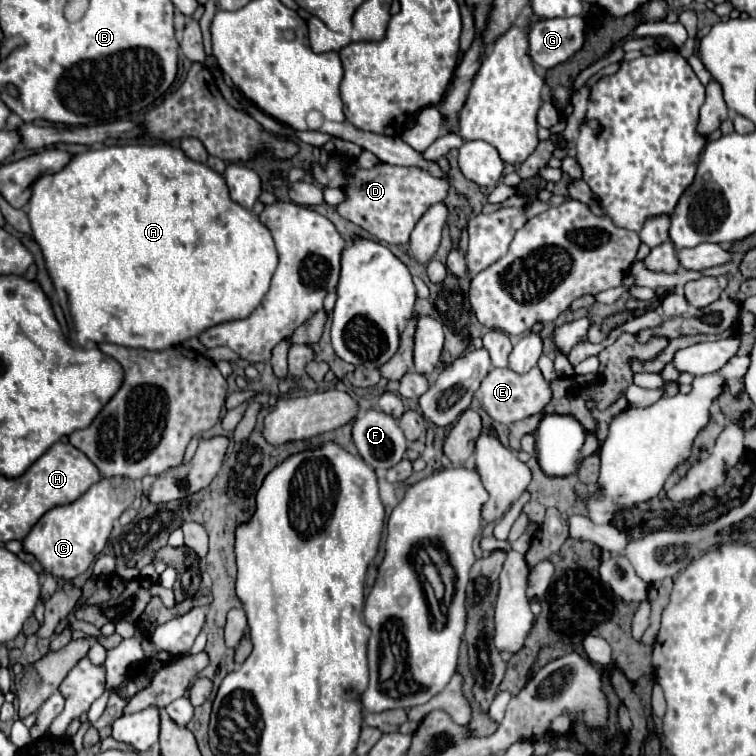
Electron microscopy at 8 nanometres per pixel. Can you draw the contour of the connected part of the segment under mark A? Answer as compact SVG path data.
M137 142L137 144L93 148L83 154L73 156L73 160L61 172L41 176L33 184L33 196L29 200L29 220L31 220L33 238L41 246L49 276L53 280L59 304L64 311L68 339L79 346L85 346L87 342L95 342L95 344L111 342L111 344L131 346L131 348L165 350L165 348L181 344L187 338L199 336L203 330L211 326L247 318L267 294L269 282L279 262L271 232L259 222L255 214L251 214L247 208L239 206L237 202L229 198L229 190L227 190L223 176L201 162L189 160L181 148L173 148L169 144Z

